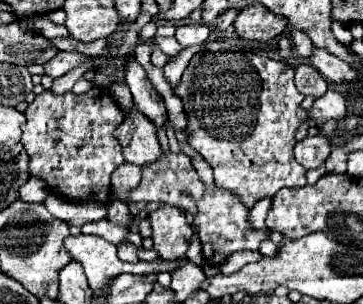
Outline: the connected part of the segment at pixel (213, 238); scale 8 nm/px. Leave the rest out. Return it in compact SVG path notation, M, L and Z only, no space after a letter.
M223 188L205 190L203 198L197 202L193 226L197 228L203 244L203 256L211 264L223 264L233 252L239 250L259 250L259 244L269 238L267 230L257 230L249 224L249 208L237 196L233 196L233 192Z

